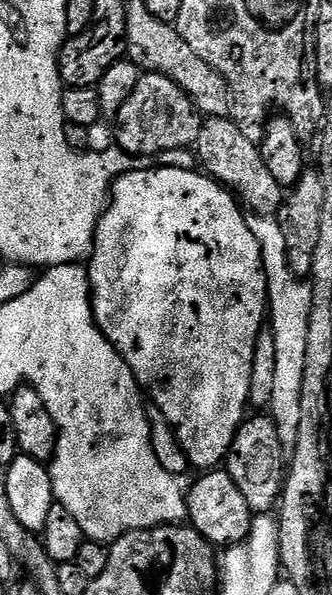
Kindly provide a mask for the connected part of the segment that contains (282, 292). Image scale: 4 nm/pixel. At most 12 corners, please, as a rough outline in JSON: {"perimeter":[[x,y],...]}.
{"perimeter":[[253,215],[275,337],[271,404],[281,438],[301,426],[313,288],[287,261],[276,218]]}

